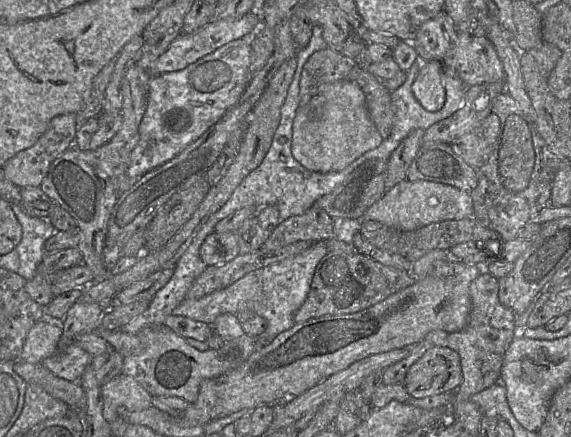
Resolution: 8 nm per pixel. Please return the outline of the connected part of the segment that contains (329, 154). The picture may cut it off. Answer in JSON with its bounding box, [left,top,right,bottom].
[291,80,383,172]

